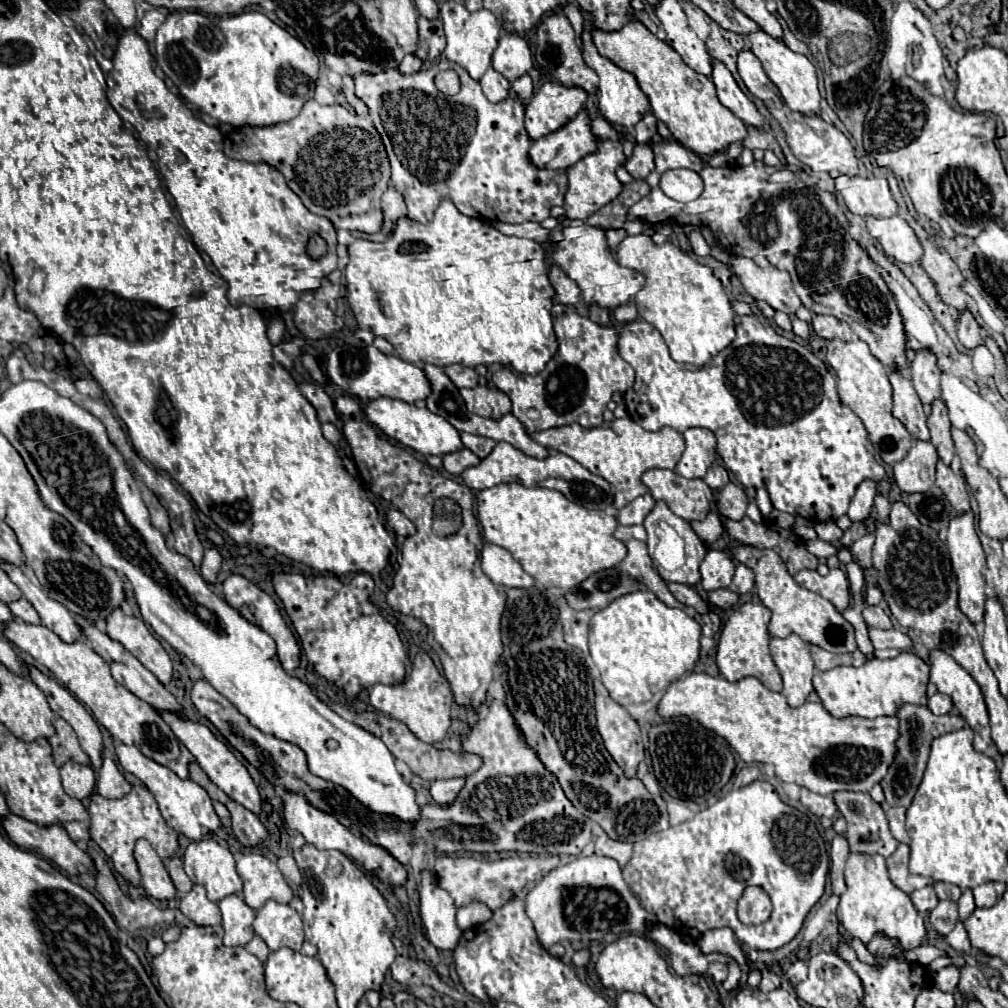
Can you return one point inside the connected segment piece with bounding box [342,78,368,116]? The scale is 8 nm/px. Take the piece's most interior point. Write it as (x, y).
(347, 85)

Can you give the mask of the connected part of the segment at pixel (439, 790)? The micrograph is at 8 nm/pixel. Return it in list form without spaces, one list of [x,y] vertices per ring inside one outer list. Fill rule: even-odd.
[[[464,778],[436,780],[436,782],[432,782],[432,786],[430,786],[430,794],[432,794],[432,798],[434,798],[436,804],[440,804],[440,806],[450,806],[450,804],[456,800],[458,792],[462,790],[462,786],[464,786]]]

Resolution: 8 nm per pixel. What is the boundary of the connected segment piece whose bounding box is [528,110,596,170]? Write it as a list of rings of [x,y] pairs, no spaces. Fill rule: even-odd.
[[[586,110],[562,126],[558,132],[532,142],[528,158],[538,168],[560,170],[576,164],[586,154],[596,150],[596,136],[590,130]]]

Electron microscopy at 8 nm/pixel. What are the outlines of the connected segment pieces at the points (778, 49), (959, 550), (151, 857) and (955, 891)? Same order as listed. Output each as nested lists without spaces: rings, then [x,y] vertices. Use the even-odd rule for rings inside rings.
[[[758,30],[746,36],[750,42],[750,50],[754,52],[754,56],[758,56],[758,60],[764,66],[764,72],[768,74],[768,78],[778,86],[784,102],[796,110],[802,112],[806,116],[812,114],[820,114],[820,92],[818,92],[818,78],[816,78],[816,68],[812,66],[812,62],[804,56],[804,54],[796,54],[792,52],[782,40],[776,40],[772,36],[768,36],[766,32]]]
[[[966,512],[962,516],[952,516],[950,528],[948,528],[948,552],[950,552],[952,570],[954,570],[956,580],[958,580],[958,606],[960,606],[960,612],[972,624],[978,624],[984,618],[984,604],[986,604],[984,588],[986,588],[986,582],[984,582],[984,550],[980,546],[980,538],[976,534],[972,512]]]
[[[138,840],[134,848],[134,858],[138,862],[138,870],[142,876],[142,886],[148,896],[156,900],[172,900],[176,896],[176,888],[148,840]]]
[[[934,882],[932,886],[934,886],[936,896],[938,896],[940,900],[946,900],[946,898],[950,898],[950,900],[958,900],[958,898],[960,898],[960,894],[962,894],[962,890],[960,890],[960,888],[956,888],[954,884],[946,884],[946,882]]]

